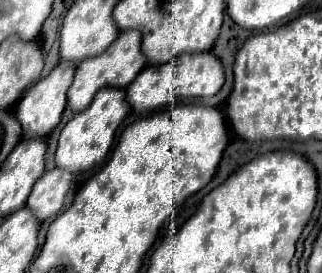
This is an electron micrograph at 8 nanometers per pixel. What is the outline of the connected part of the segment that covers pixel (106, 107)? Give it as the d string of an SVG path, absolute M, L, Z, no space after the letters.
M101 88L93 102L79 114L75 114L73 120L65 124L59 136L59 146L55 152L55 164L57 168L65 168L71 172L85 172L105 162L119 124L125 120L129 112L129 104L125 102L125 90L119 88Z

